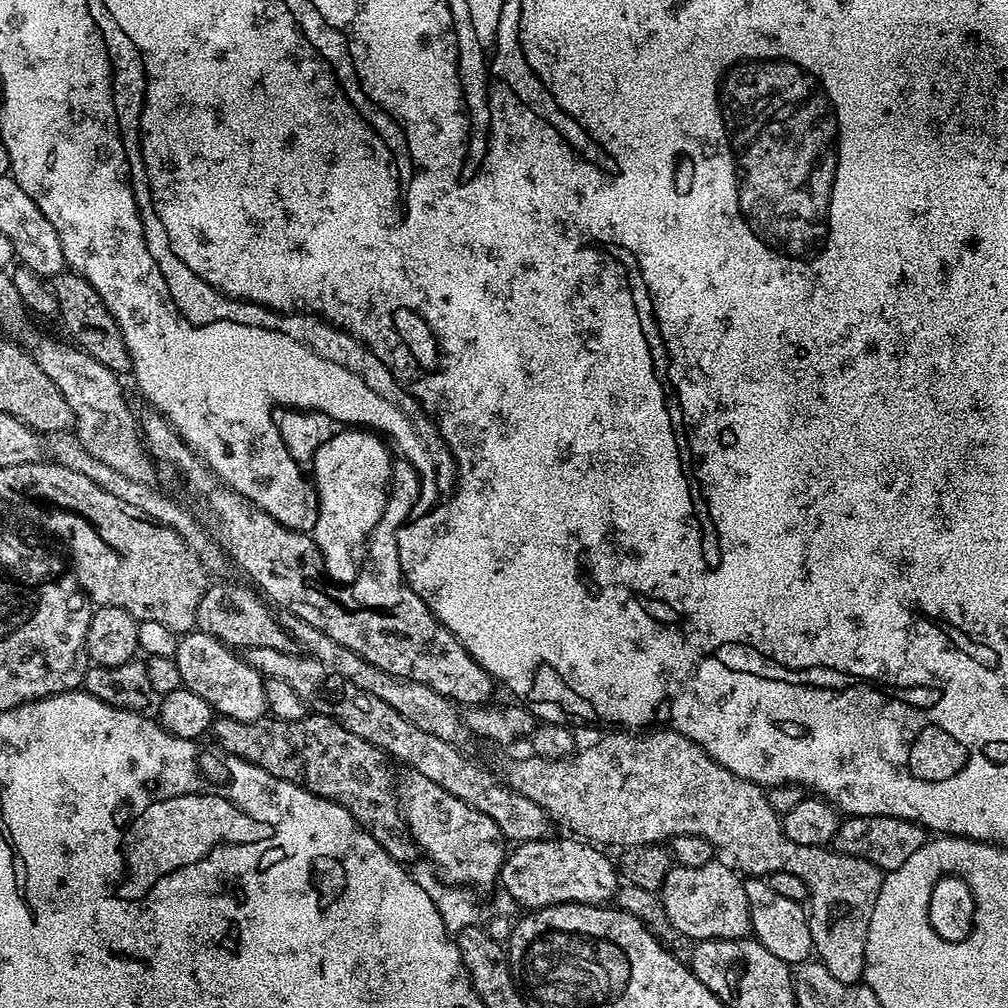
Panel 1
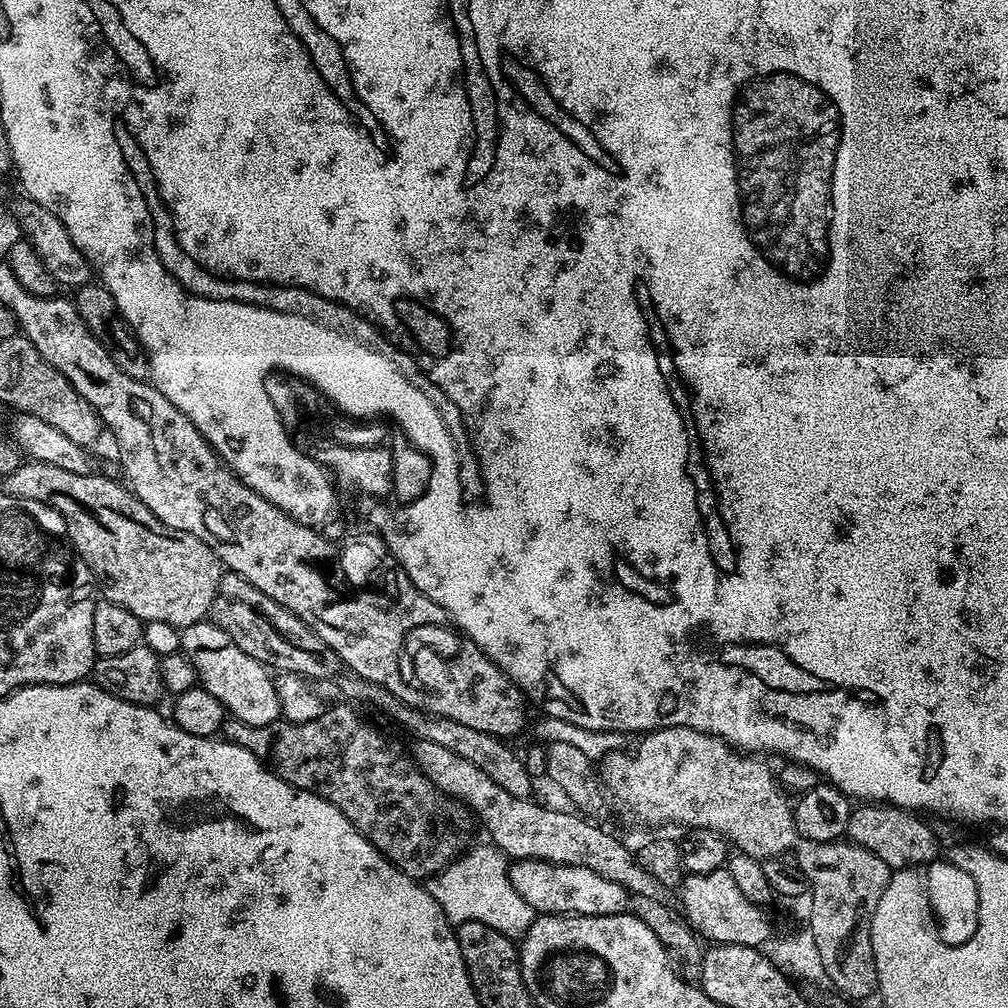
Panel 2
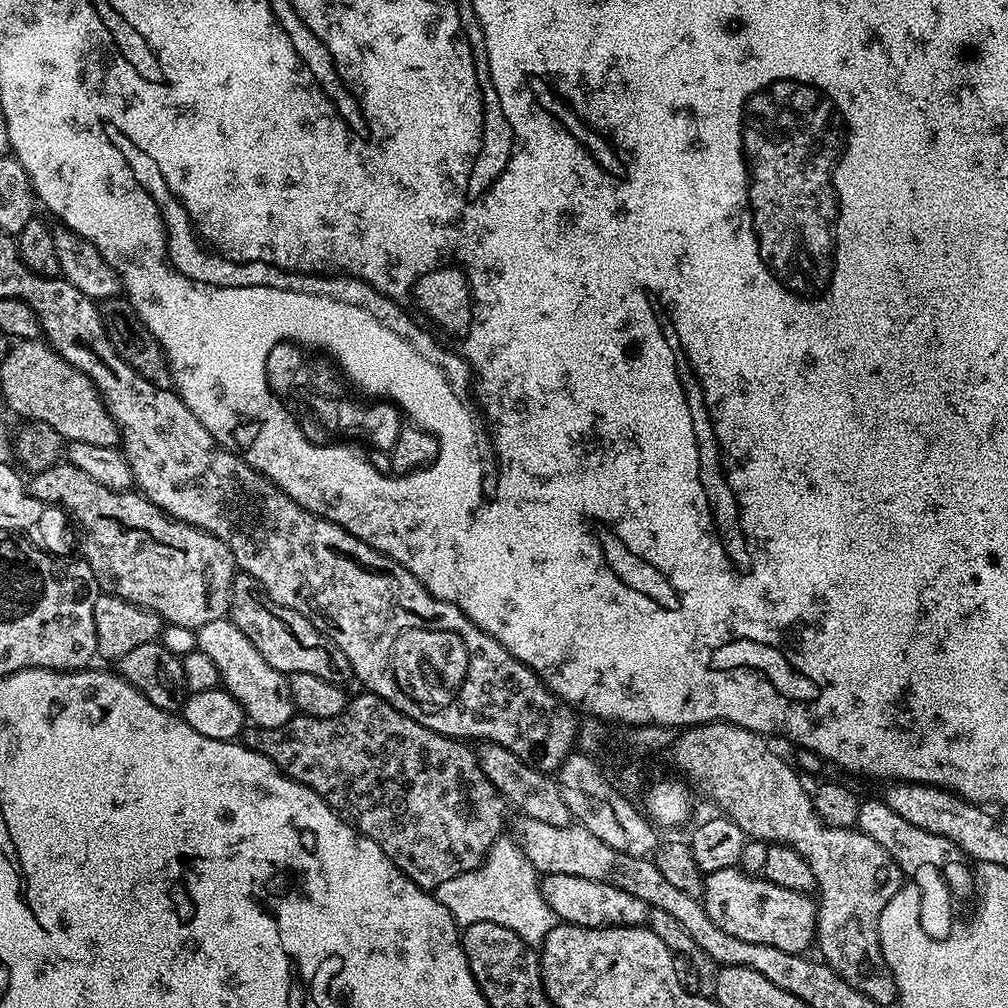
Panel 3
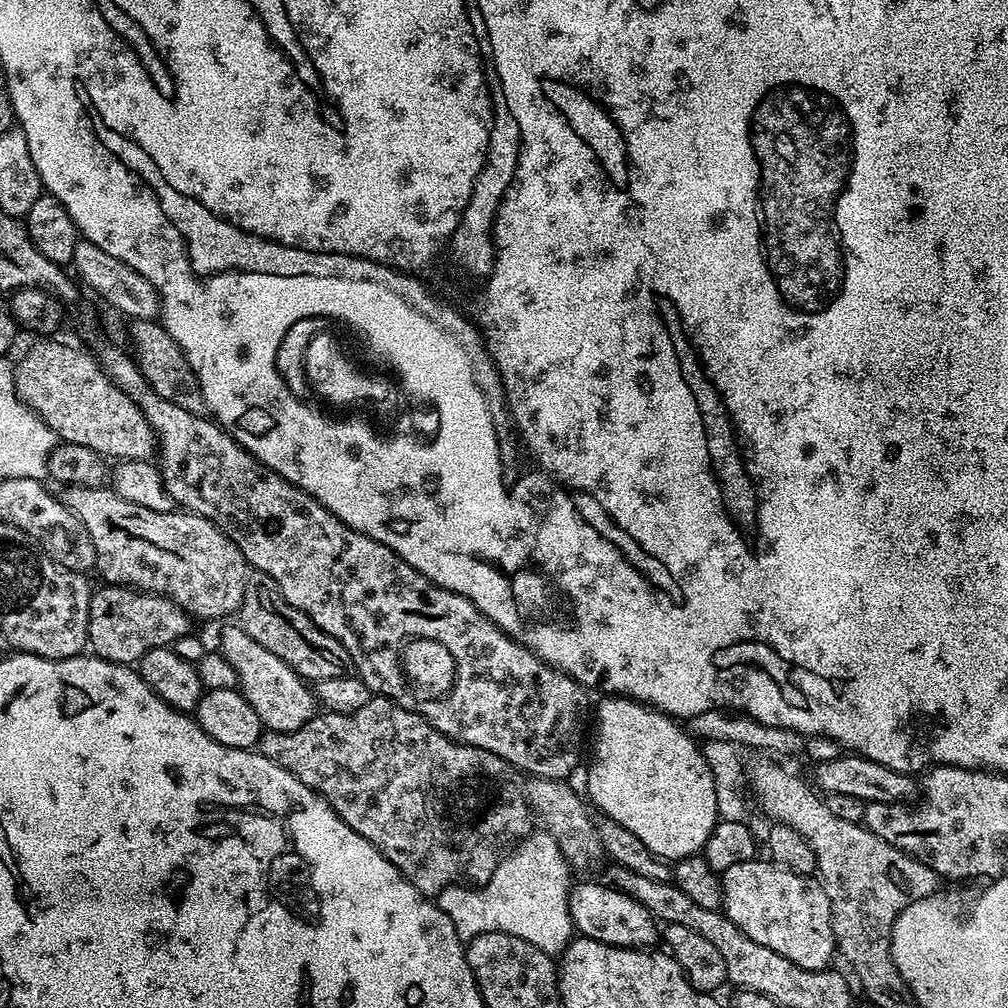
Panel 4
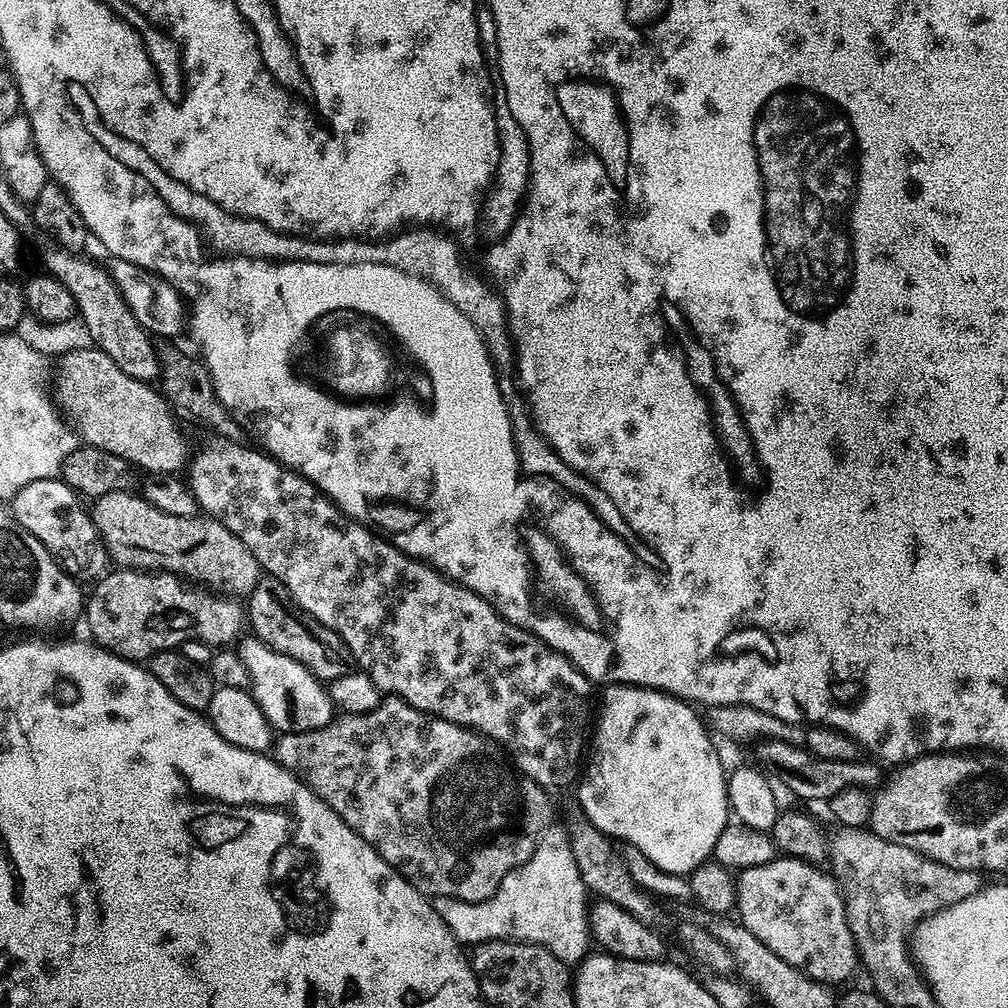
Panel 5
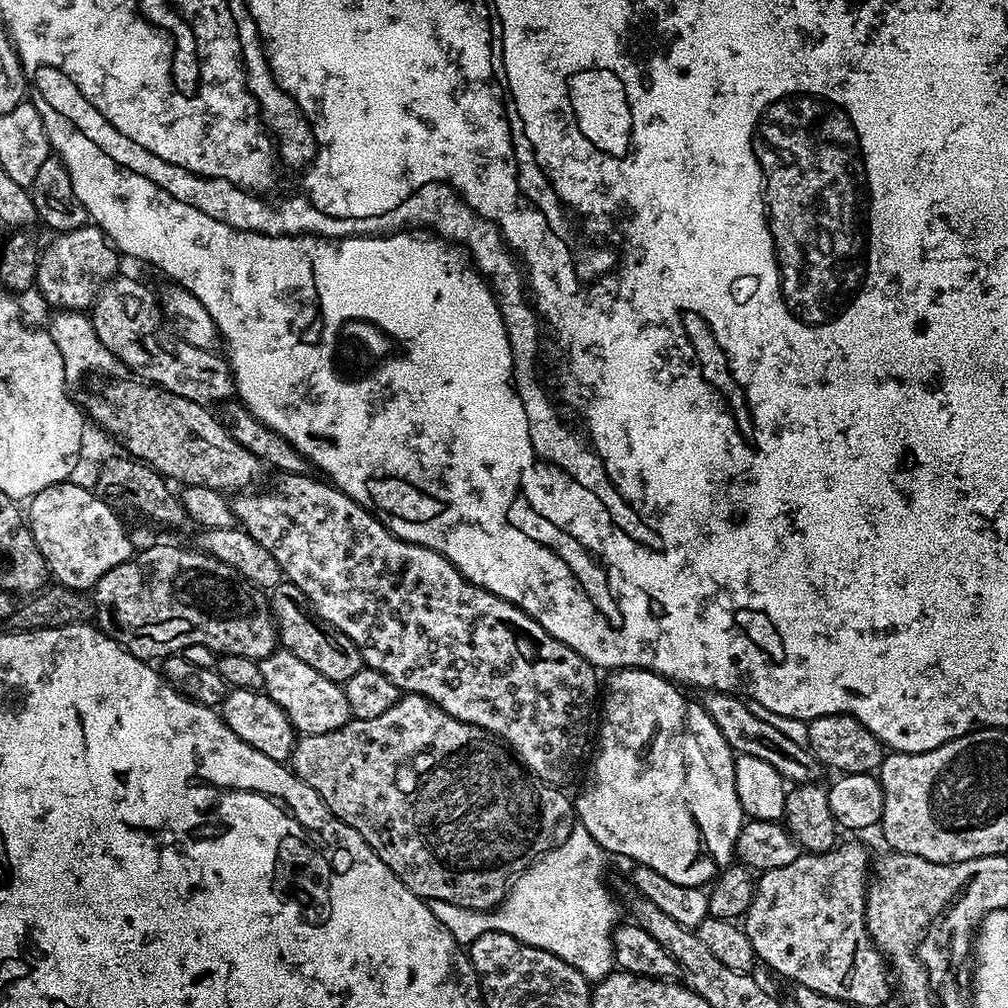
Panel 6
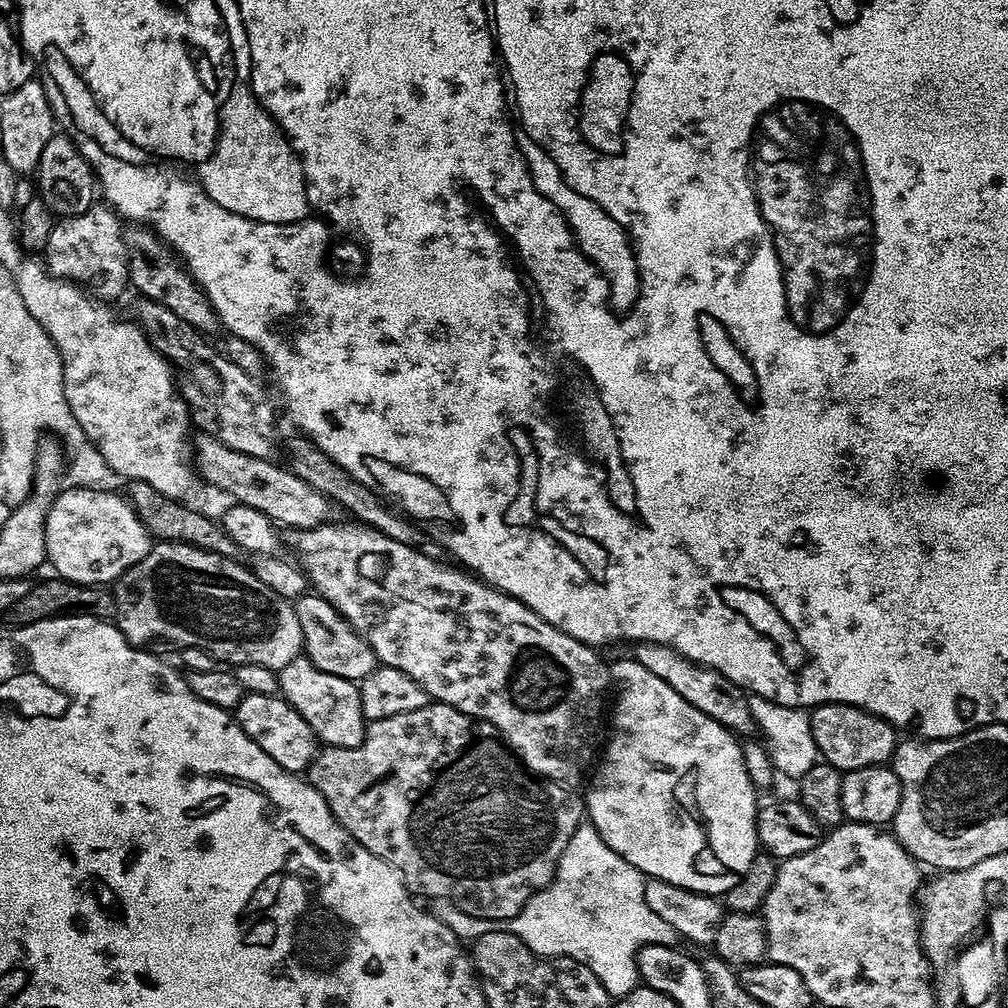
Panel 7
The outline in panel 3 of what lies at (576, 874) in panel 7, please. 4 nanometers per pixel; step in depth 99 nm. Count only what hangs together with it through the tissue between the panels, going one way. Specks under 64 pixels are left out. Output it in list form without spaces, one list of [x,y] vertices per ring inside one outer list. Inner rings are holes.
[[[500,835],[494,846],[490,846],[485,860],[468,872],[468,920],[498,922],[498,926],[514,930],[522,942],[533,946],[543,944],[546,934],[550,934],[558,921],[550,906],[546,906],[546,898],[542,898],[541,879],[541,873],[536,871],[519,843],[511,835]]]

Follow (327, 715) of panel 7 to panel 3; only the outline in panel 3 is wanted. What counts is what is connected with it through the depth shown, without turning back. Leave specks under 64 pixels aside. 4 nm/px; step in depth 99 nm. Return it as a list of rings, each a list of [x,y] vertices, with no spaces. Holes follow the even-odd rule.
[[[225,618],[206,622],[206,626],[195,629],[196,647],[207,654],[218,666],[220,683],[224,691],[229,692],[244,708],[244,715],[257,728],[273,728],[282,726],[294,715],[290,686],[285,673],[274,670],[258,650],[254,650],[254,642],[234,626],[231,619]]]

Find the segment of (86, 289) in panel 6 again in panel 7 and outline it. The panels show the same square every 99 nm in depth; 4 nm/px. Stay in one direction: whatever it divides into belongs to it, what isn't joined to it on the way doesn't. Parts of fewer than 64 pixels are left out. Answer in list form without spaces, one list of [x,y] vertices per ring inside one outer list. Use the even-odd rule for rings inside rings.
[[[100,202],[93,203],[92,208],[86,210],[86,214],[57,219],[50,230],[49,240],[42,249],[42,259],[48,273],[81,286],[92,286],[96,280],[95,291],[101,297],[112,298],[108,296],[118,295],[130,284],[124,231],[121,217],[111,207]]]

